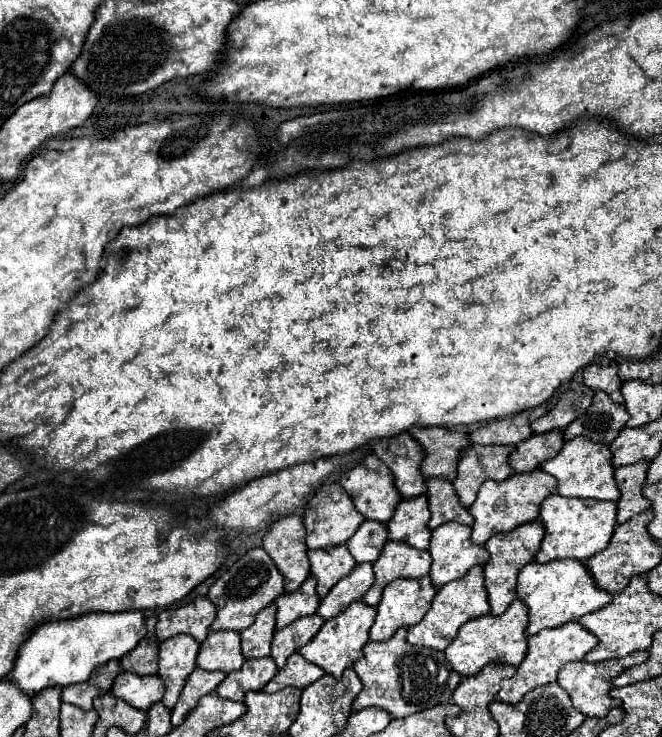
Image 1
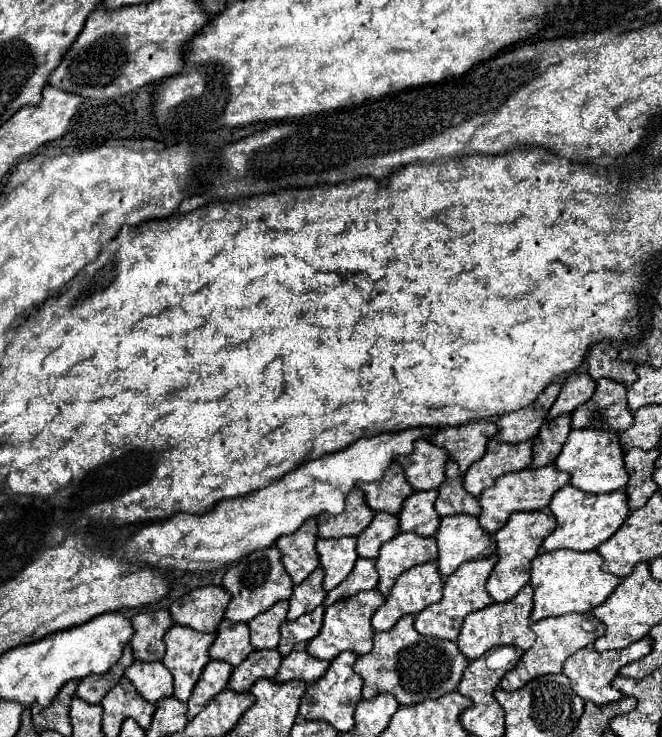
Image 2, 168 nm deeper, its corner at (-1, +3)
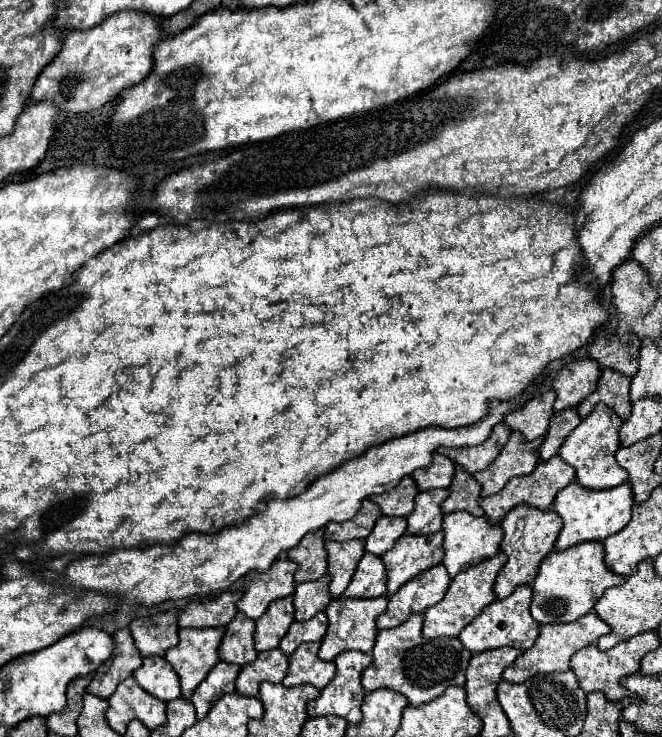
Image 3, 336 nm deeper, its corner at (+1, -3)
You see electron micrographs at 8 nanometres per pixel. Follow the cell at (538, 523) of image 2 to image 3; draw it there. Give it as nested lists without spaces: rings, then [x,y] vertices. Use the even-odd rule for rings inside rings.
[[[518,505],[504,517],[502,529],[504,529],[504,539],[502,539],[500,549],[508,555],[508,563],[500,569],[496,583],[494,583],[494,591],[498,599],[508,597],[518,585],[534,583],[542,559],[554,551],[554,543],[562,529],[562,519],[556,511],[542,511],[530,505]]]

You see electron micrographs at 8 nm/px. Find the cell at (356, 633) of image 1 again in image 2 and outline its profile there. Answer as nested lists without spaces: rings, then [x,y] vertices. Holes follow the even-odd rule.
[[[362,591],[358,595],[352,595],[348,599],[340,599],[334,605],[326,607],[324,613],[324,621],[322,621],[322,629],[320,633],[308,641],[308,653],[316,659],[324,659],[324,661],[332,661],[334,657],[338,657],[342,651],[352,651],[356,655],[364,655],[370,653],[372,649],[372,625],[370,625],[370,617],[374,615],[374,611],[384,603],[386,599],[376,591]]]

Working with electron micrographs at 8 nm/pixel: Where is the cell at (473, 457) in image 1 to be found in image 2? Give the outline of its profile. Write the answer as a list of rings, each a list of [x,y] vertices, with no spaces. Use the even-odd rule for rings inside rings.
[[[490,439],[486,445],[486,455],[472,463],[464,475],[464,489],[478,497],[486,487],[492,487],[496,477],[512,471],[526,469],[532,461],[532,441],[522,443],[500,443]]]

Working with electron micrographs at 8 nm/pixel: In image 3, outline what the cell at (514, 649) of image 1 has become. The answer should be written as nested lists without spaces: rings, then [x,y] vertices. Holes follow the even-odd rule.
[[[520,585],[514,589],[514,593],[506,599],[496,599],[490,603],[478,619],[474,619],[470,625],[466,625],[458,639],[466,645],[468,651],[480,653],[482,649],[498,649],[502,645],[516,647],[516,649],[530,649],[538,637],[538,623],[530,615],[530,601],[532,601],[532,587],[530,585]]]

